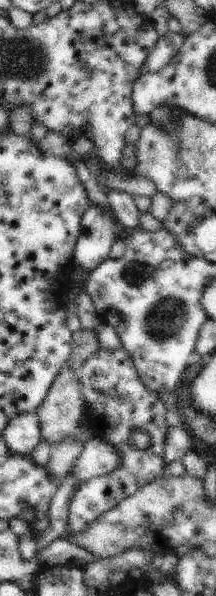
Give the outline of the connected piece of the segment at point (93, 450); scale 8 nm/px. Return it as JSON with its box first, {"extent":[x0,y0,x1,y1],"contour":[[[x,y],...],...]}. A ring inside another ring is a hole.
{"extent":[66,436,122,485],"contour":[[[92,436],[84,445],[84,450],[80,452],[78,460],[74,462],[72,470],[68,472],[66,478],[74,476],[79,485],[93,477],[103,476],[112,472],[122,464],[122,456],[118,454],[118,448],[114,444],[104,439]]]}

